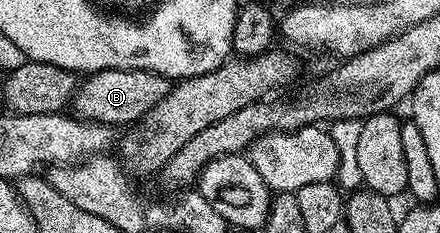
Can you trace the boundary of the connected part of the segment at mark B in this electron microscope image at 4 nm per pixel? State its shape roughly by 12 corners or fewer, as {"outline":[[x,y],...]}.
{"outline":[[104,69],[78,84],[78,121],[140,122],[168,95],[155,71]]}

